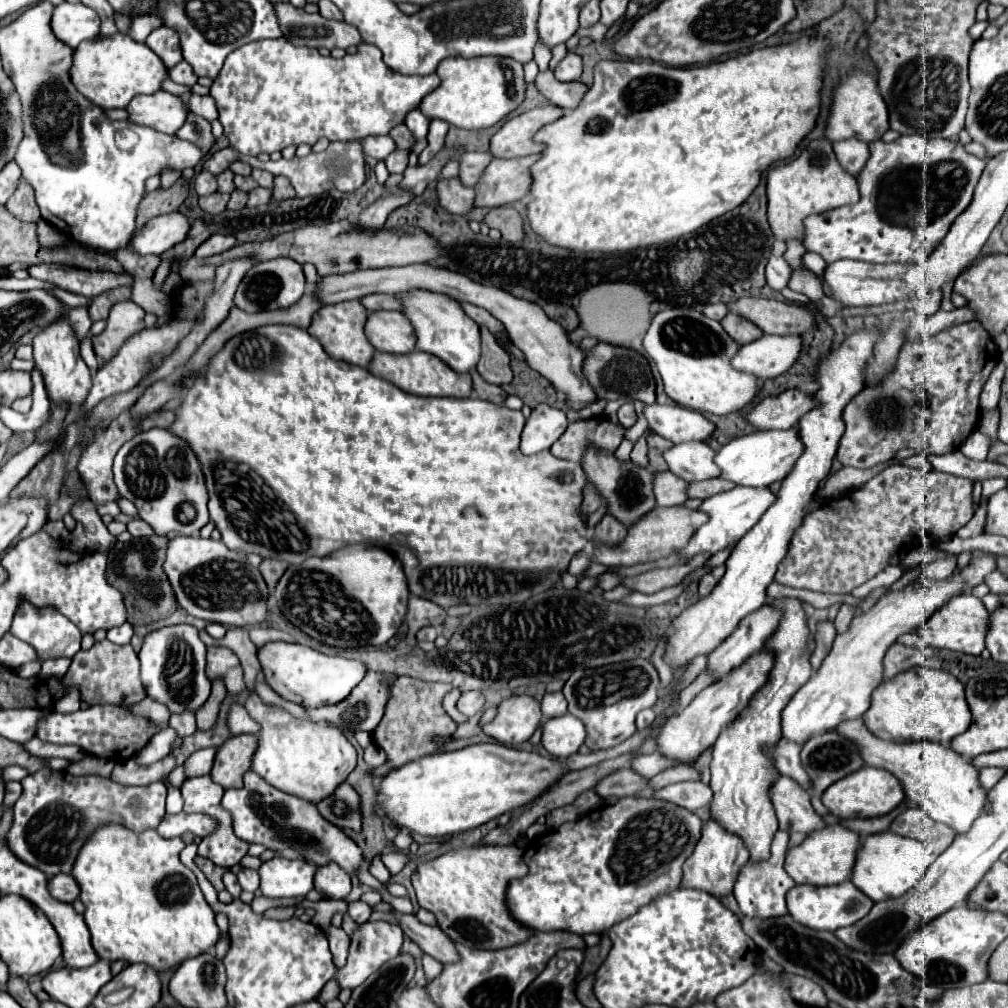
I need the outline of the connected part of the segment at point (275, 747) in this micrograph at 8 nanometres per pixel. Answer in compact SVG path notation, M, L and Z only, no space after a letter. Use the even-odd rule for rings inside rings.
M254 694L246 700L246 710L262 726L258 732L258 750L252 760L252 770L270 786L316 804L328 798L354 770L356 750L336 726L298 720L282 708L264 704Z

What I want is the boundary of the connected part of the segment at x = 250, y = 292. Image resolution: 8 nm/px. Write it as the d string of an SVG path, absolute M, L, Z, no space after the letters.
M276 258L276 260L260 262L252 270L246 272L246 276L242 278L242 282L236 290L234 304L248 314L262 312L262 310L280 310L280 308L288 308L288 306L296 304L302 298L304 290L306 290L306 280L304 280L302 266L290 258L288 260Z

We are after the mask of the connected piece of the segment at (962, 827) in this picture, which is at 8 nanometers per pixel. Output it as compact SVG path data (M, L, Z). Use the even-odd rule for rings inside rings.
M862 718L844 720L828 732L836 732L838 736L854 742L858 754L868 766L882 768L894 774L900 780L908 800L916 802L932 820L952 826L958 834L966 832L972 826L972 822L978 818L978 814L982 814L988 790L980 786L976 768L954 750L938 742L926 742L926 740L922 742L880 740L864 726Z

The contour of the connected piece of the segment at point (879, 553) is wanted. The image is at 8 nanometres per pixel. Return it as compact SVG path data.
M894 464L854 492L806 516L794 530L774 580L812 592L850 594L884 570L890 556L908 542L910 534L926 530L932 540L944 540L966 524L972 514L972 482L968 478Z

